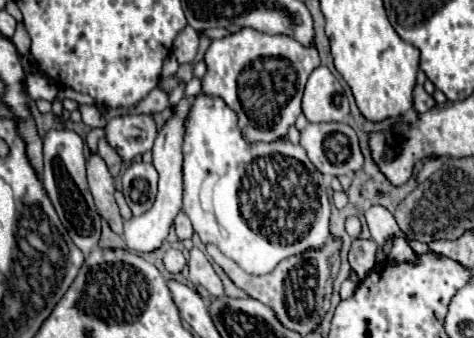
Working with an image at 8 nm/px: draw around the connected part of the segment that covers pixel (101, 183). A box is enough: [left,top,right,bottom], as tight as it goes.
[86,155,122,235]

